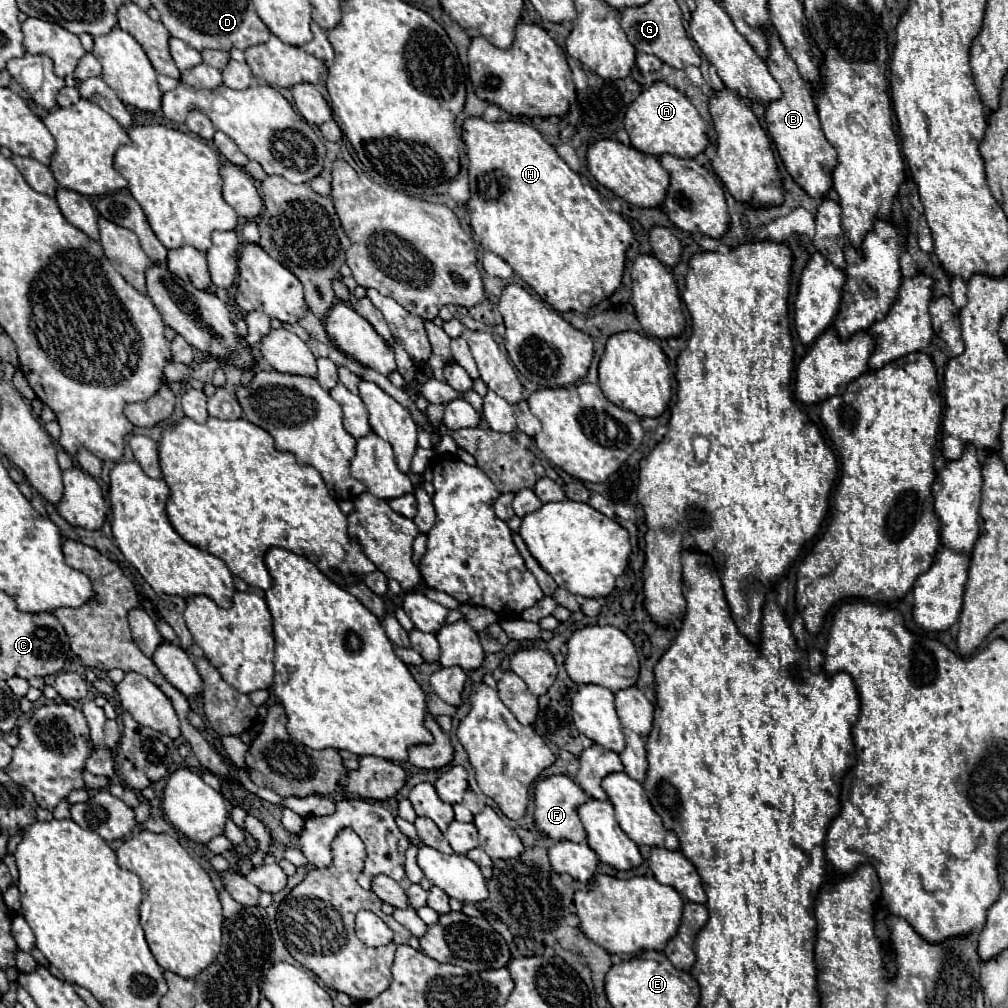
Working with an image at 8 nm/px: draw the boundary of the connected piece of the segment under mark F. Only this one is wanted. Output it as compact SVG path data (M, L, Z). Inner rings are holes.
M550 776L544 778L536 784L534 790L534 804L536 804L536 812L534 812L534 824L536 828L548 836L550 840L570 840L570 842L584 842L586 840L586 832L582 828L582 822L578 818L578 808L588 800L588 796L584 794L584 790L568 776Z

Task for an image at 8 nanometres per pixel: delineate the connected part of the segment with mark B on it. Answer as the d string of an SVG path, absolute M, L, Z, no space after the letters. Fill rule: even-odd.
M768 34L770 40L770 56L766 60L770 74L782 88L782 98L772 102L766 108L766 122L768 122L768 132L778 148L778 154L794 178L794 182L812 198L824 198L832 190L832 172L838 164L836 150L826 142L826 136L822 134L814 96L810 86L800 78L794 60L788 56L784 50L778 34Z

